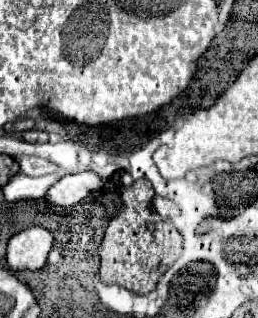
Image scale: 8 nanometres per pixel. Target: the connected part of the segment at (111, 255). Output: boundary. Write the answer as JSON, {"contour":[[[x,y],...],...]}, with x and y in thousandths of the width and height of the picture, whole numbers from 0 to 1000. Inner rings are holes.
{"contour":[[[562,563],[523,569],[508,588],[477,594],[477,607],[469,607],[477,638],[461,651],[461,670],[422,695],[399,764],[391,764],[391,789],[384,789],[384,802],[391,802],[384,865],[391,865],[399,890],[415,890],[415,896],[453,890],[531,928],[562,928],[609,903],[616,871],[694,814],[694,802],[709,789],[709,739],[678,720],[678,708],[663,695],[624,689],[624,676],[593,657],[593,619],[601,619],[601,601],[593,601],[585,575]]]}

